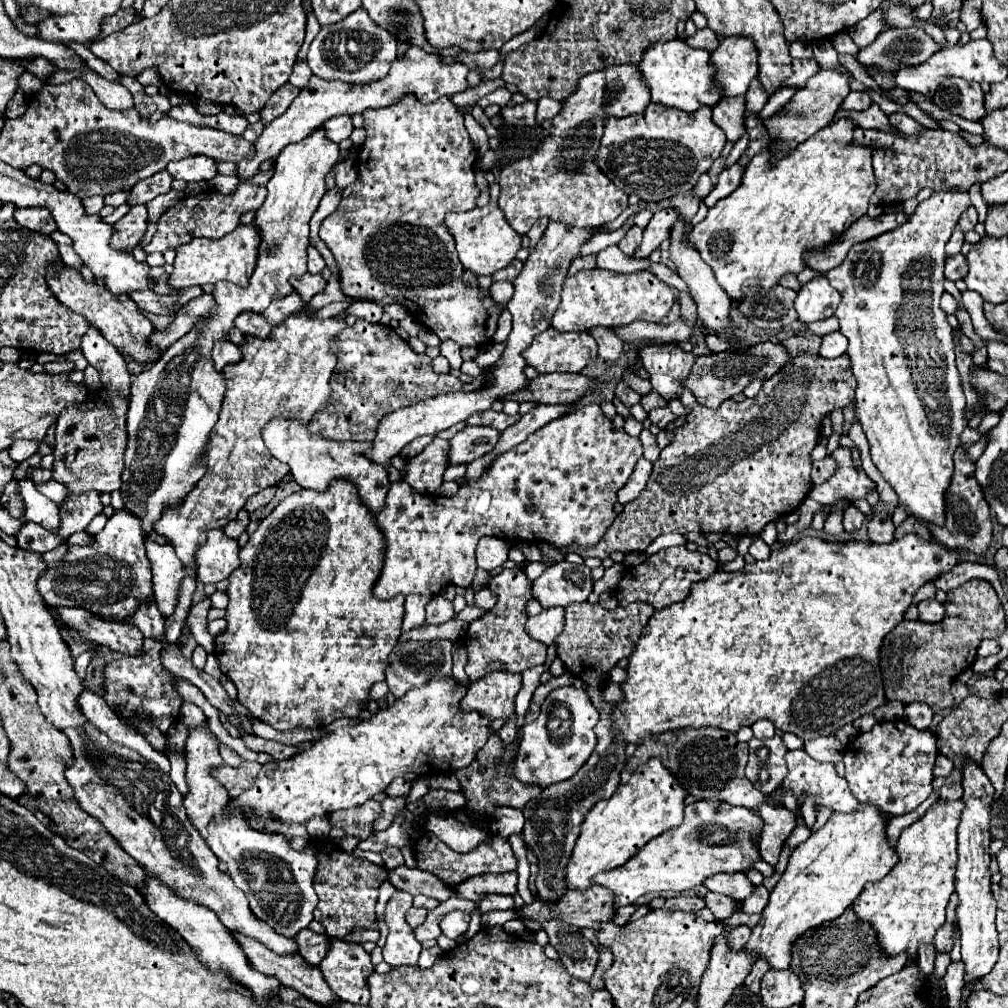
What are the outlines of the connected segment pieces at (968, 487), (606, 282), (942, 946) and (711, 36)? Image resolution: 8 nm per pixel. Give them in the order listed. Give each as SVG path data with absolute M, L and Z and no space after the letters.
M961 444L955 452L955 472L951 478L949 492L945 492L945 524L929 524L929 530L935 540L939 540L947 548L957 548L957 550L971 550L977 556L985 554L991 542L991 516L989 516L989 506L985 504L985 498L981 496L981 486L977 484L973 476L973 460L967 454L967 446Z
M581 270L573 276L569 276L563 284L563 300L551 320L551 326L559 332L571 332L571 330L589 330L597 324L601 326L625 326L635 320L647 320L647 322L659 322L663 320L673 306L673 290L667 288L655 274L641 270L633 274L619 274L619 272L609 272L609 270Z
M953 892L953 894L951 894L951 900L949 900L949 904L947 904L947 920L945 920L945 924L937 930L935 940L933 940L937 952L949 954L951 948L953 948L953 934L955 934L955 924L957 924L957 920L955 920L955 910L957 910L957 894Z
M703 28L703 30L697 30L695 36L691 36L691 38L687 40L687 44L693 46L693 48L703 48L703 50L713 52L713 50L719 46L719 40L717 40L717 34L715 34L713 30Z

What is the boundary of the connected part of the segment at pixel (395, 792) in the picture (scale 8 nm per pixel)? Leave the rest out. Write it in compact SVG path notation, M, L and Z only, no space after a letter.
M403 778L393 780L393 784L389 784L385 790L387 796L407 796L409 792L411 792L411 782L407 782Z

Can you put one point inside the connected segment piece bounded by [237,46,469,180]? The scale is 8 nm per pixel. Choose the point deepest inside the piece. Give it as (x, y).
(419, 74)

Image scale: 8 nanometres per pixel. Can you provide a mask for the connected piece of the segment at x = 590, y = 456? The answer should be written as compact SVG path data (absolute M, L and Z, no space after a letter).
M589 404L549 422L549 426L533 432L517 448L493 458L489 468L485 468L477 480L465 478L457 494L449 498L413 492L405 480L395 482L385 498L385 508L381 508L381 514L375 516L387 540L385 566L373 588L375 596L381 600L397 594L437 596L447 584L469 588L477 570L475 548L483 536L525 540L533 544L549 542L557 548L571 544L595 546L605 530L613 524L617 492L627 484L641 456L643 448L639 438L629 436L623 428L615 428L613 422L603 414L601 406Z

